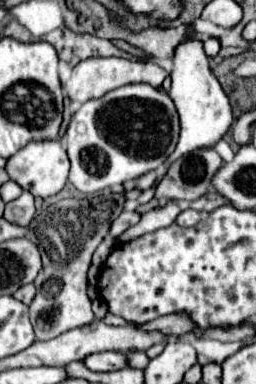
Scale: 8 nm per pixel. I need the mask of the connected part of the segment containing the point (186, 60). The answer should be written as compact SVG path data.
M185 33L183 41L175 47L175 55L173 55L173 69L171 69L171 89L169 89L169 97L173 99L179 119L181 119L181 135L179 135L179 143L175 153L167 159L167 163L163 165L159 177L154 183L157 186L165 171L169 169L169 165L179 159L181 155L193 153L197 149L209 149L215 147L215 143L229 131L231 123L233 123L233 115L231 115L231 105L227 95L223 93L219 81L215 79L211 67L209 67L209 59L203 51L203 43L199 39L195 39L191 33Z

